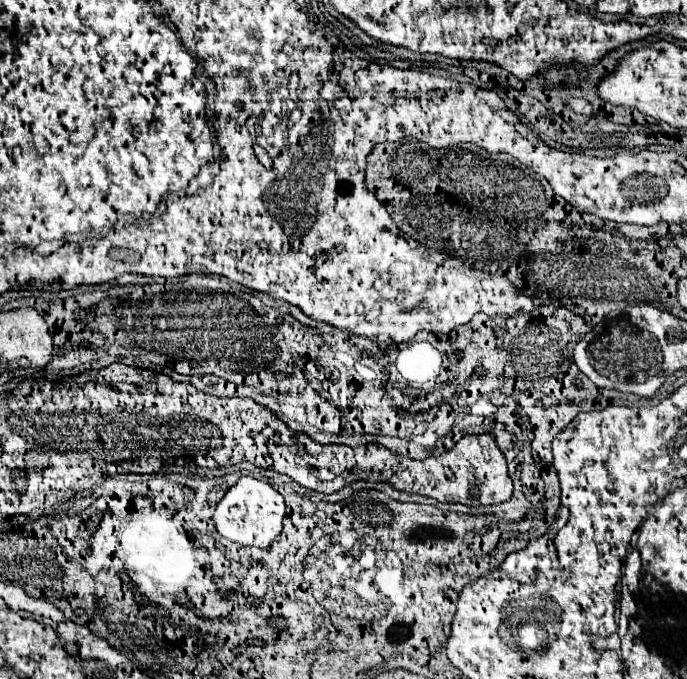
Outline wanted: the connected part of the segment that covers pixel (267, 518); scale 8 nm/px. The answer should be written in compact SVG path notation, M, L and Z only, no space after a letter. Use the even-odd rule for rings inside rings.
M241 475L241 479L225 493L225 497L217 503L215 509L215 527L217 531L239 545L253 545L261 549L269 549L269 545L277 539L283 529L283 515L285 515L285 501L283 495L269 483Z

